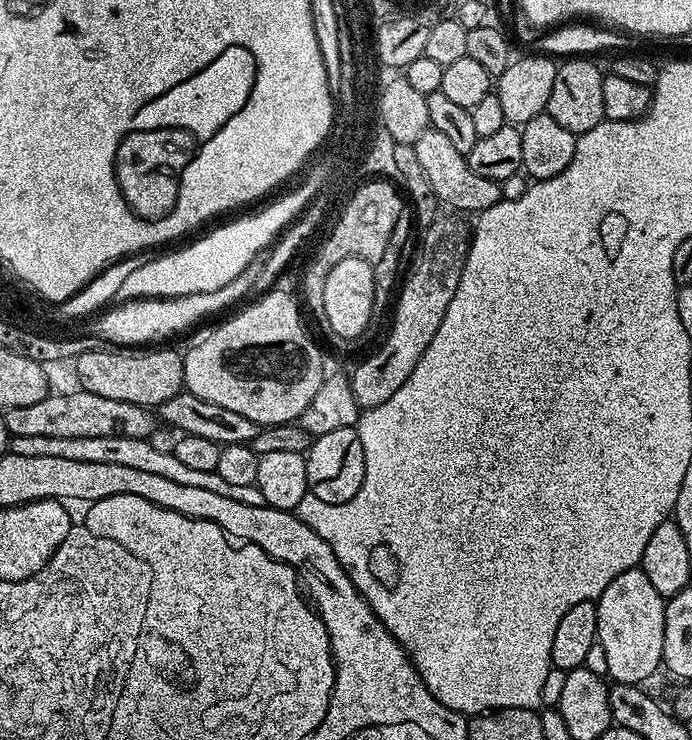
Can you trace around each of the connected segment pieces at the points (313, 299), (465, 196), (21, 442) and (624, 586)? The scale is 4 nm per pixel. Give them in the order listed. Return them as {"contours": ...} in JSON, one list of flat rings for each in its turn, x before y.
{"contours":[[[374,183,372,187,360,192,360,197,356,196,340,222,337,237,333,237,333,241,327,244,315,265,308,262,303,269,303,273,308,276,308,298,304,301,307,311,323,313,322,286,326,286,326,274,330,274,330,270,334,270,342,258,362,258,369,262,382,258,386,242,390,242,390,234,394,234,394,222,405,215,405,202,404,196,396,200,391,188,385,184]],[[429,127,411,147,437,201,444,203,445,200,450,207,457,208,460,212,479,214,502,199,504,192,500,190,501,185,497,181,474,174,474,170,470,170,465,153,454,150,454,145,443,134,438,134,438,130]],[[13,436,10,440,10,452,13,456,26,458,70,458,70,462,102,462,110,466,131,466,134,470,146,470,146,474,158,474,162,478,170,478,170,482,178,482,182,486,198,486,201,490,211,490,214,494,223,494,226,498,234,498,234,502,247,504,261,503,260,491,255,484,250,486,230,486,230,482,222,482,217,472,206,470,190,470,167,447,155,448,151,439,122,438,121,436,99,436,98,438,22,438]],[[639,566,626,570,602,590,599,600,595,601,596,613,598,614,598,634,597,641,602,644,602,651,606,654,609,670,607,675,615,683,628,683,643,685,643,680,648,680,656,672,656,667,661,667,664,658,664,631,666,630,666,614,664,606,666,598,654,590,650,578]]]}

